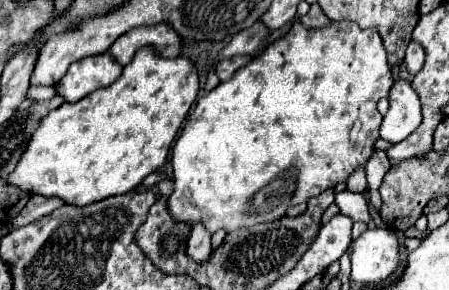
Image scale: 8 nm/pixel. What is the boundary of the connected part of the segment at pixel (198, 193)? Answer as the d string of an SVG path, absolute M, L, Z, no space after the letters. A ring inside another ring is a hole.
M295 22L293 28L289 30L287 36L277 40L275 44L267 46L259 56L255 56L247 66L239 68L233 78L221 82L217 88L207 92L191 112L181 136L177 138L173 152L171 152L171 166L173 166L173 180L175 180L175 190L167 198L167 212L175 222L185 222L189 228L203 224L207 232L215 234L217 230L233 232L239 228L263 224L263 222L273 222L275 218L285 216L287 208L297 206L301 202L307 202L321 192L335 188L339 182L347 182L347 178L357 170L367 164L371 154L375 152L375 140L379 140L379 124L381 124L381 114L377 112L377 100L385 98L389 88L393 84L391 70L387 64L385 48L381 42L381 36L375 28L361 30L355 22L333 22L331 28L305 28L303 24Z

